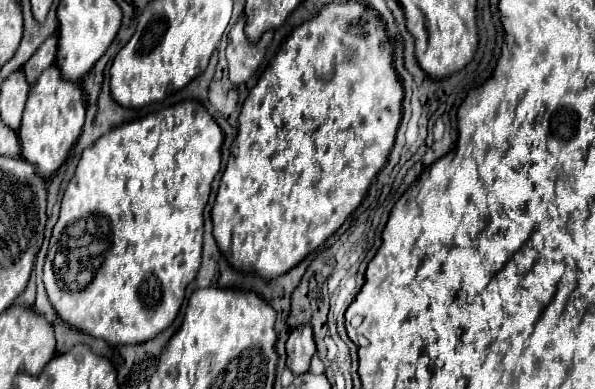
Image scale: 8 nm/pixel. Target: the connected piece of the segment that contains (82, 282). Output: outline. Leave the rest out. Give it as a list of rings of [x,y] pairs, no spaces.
[[[185,100],[185,102],[173,104],[169,108],[163,108],[157,114],[151,114],[147,118],[121,124],[121,126],[109,130],[107,134],[103,134],[99,140],[95,140],[91,146],[87,146],[83,150],[77,170],[63,194],[59,220],[53,228],[49,252],[45,258],[45,270],[43,270],[43,282],[47,288],[49,302],[53,304],[57,316],[67,326],[119,346],[119,344],[141,344],[141,342],[153,340],[157,334],[161,334],[175,320],[175,316],[179,314],[181,302],[185,298],[185,288],[197,276],[197,270],[201,266],[203,208],[209,200],[213,178],[217,176],[217,172],[221,168],[221,144],[223,144],[223,132],[217,126],[217,122],[213,120],[213,116],[205,110],[205,106],[197,100]]]

